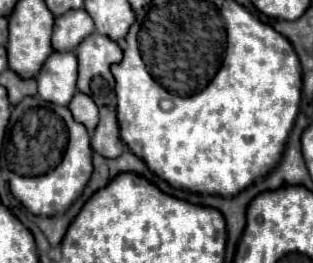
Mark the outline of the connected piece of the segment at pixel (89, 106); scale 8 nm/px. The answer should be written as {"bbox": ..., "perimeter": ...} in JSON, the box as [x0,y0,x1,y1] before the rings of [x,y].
{"bbox":[68,93,98,133],"perimeter":[[[76,93],[72,97],[68,109],[76,117],[76,121],[80,121],[88,129],[88,133],[92,133],[96,129],[96,125],[98,125],[98,107],[96,107],[96,103],[88,95]]]}

